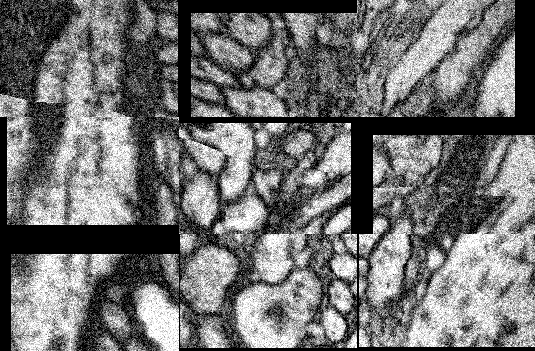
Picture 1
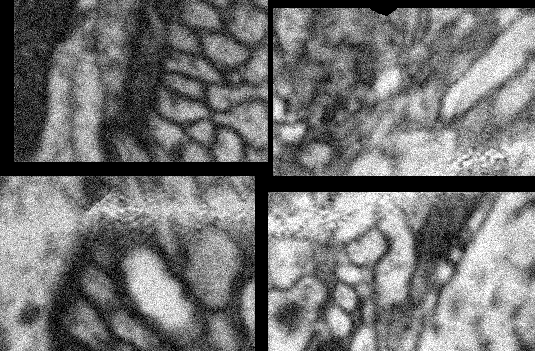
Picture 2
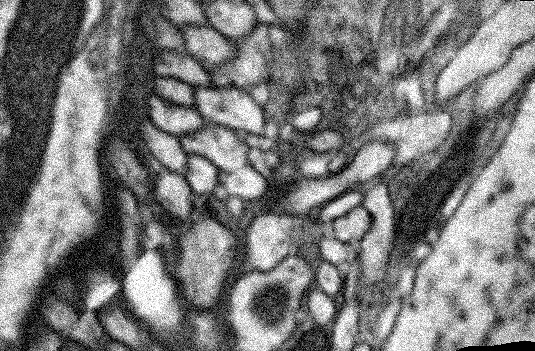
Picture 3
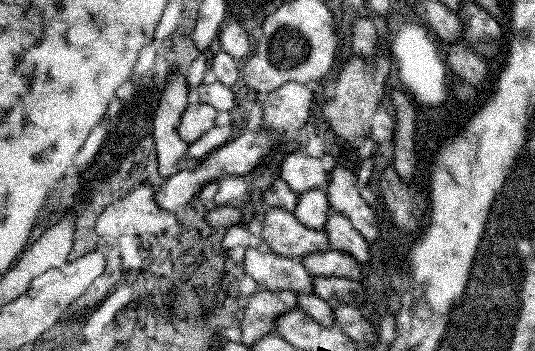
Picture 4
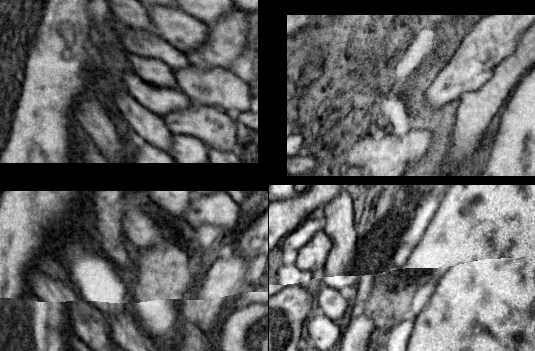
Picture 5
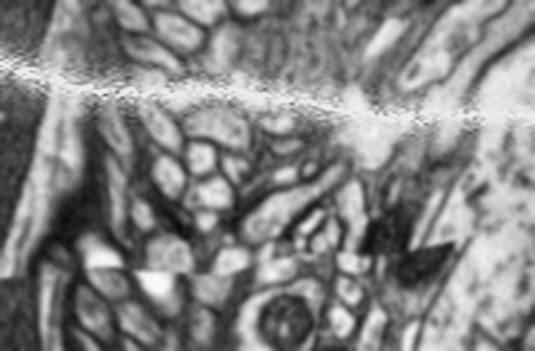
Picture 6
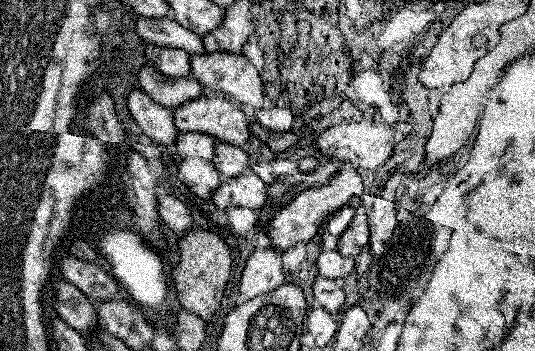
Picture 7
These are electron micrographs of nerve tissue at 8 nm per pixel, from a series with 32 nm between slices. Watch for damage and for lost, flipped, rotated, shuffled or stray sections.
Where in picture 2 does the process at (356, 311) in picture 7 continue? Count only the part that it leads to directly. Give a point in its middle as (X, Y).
(364, 344)

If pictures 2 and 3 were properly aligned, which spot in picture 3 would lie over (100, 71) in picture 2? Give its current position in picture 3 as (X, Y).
(101, 87)

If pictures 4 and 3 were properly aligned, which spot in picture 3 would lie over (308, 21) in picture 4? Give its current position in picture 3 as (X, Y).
(253, 336)

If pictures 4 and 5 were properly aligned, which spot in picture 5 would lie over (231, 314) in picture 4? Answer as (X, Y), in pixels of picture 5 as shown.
(292, 64)

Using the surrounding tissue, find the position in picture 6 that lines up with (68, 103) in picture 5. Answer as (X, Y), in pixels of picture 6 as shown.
(91, 116)

